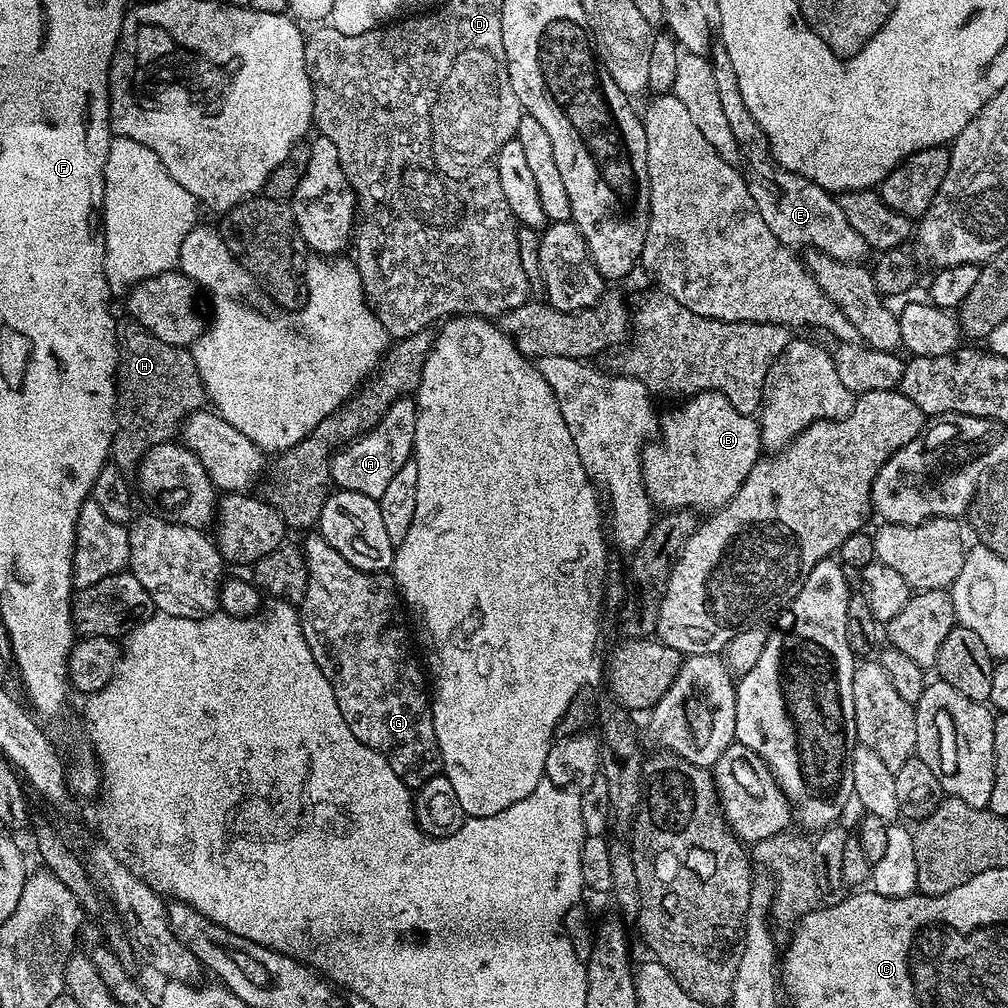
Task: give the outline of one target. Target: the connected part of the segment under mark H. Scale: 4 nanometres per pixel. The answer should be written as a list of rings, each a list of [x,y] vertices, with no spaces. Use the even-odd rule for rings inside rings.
[[[131,318],[117,323],[116,326],[116,427],[112,429],[111,463],[117,464],[125,474],[135,473],[136,465],[151,448],[159,444],[167,444],[172,436],[181,431],[184,419],[192,412],[199,412],[205,407],[206,393],[204,383],[198,374],[198,366],[194,362],[188,348],[170,346],[170,342],[162,342],[162,338],[154,338],[146,326]]]

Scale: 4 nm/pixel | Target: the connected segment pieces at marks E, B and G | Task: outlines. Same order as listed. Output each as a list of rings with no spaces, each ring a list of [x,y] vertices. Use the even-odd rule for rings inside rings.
[[[716,46],[710,53],[710,59],[714,82],[718,82],[722,110],[730,122],[730,130],[734,130],[734,138],[740,143],[748,189],[758,206],[758,214],[762,214],[762,222],[770,226],[770,234],[793,250],[815,250],[851,264],[863,261],[863,256],[870,252],[868,244],[842,214],[837,197],[802,174],[786,170],[769,152],[766,134],[758,122],[754,122],[750,110],[746,110],[746,102],[742,102],[742,90],[738,90],[738,78],[734,78],[734,66],[730,66],[730,54],[726,54],[722,46]]]
[[[699,392],[696,396],[687,397],[681,408],[659,417],[658,437],[660,444],[649,442],[640,453],[642,478],[646,494],[653,505],[660,510],[695,510],[708,514],[728,504],[734,494],[746,482],[746,476],[762,455],[760,426],[752,416],[742,414],[721,392]]]
[[[319,534],[305,536],[308,537],[302,543],[302,551],[308,567],[308,581],[298,611],[306,646],[310,654],[314,654],[314,662],[318,662],[322,674],[326,674],[334,690],[338,710],[342,710],[342,718],[346,718],[346,726],[350,726],[354,738],[385,756],[390,762],[390,770],[402,778],[405,786],[418,790],[430,782],[430,778],[441,775],[442,765],[438,738],[434,734],[426,672],[414,647],[413,637],[412,640],[408,637],[409,621],[402,607],[396,581],[388,572],[363,572],[350,566],[350,562],[346,562],[346,558],[342,558],[342,554],[338,554],[338,550],[334,550],[334,546],[330,546],[330,542],[326,542]]]

